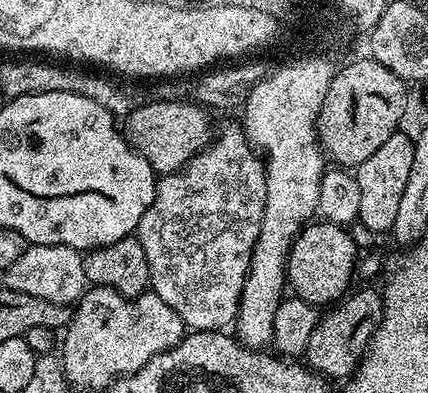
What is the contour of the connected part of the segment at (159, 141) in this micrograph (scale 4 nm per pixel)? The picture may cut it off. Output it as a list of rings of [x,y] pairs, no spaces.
[[[143,101],[124,118],[124,137],[130,149],[135,150],[153,168],[155,175],[175,174],[187,166],[212,141],[209,113],[201,105],[188,102]]]

